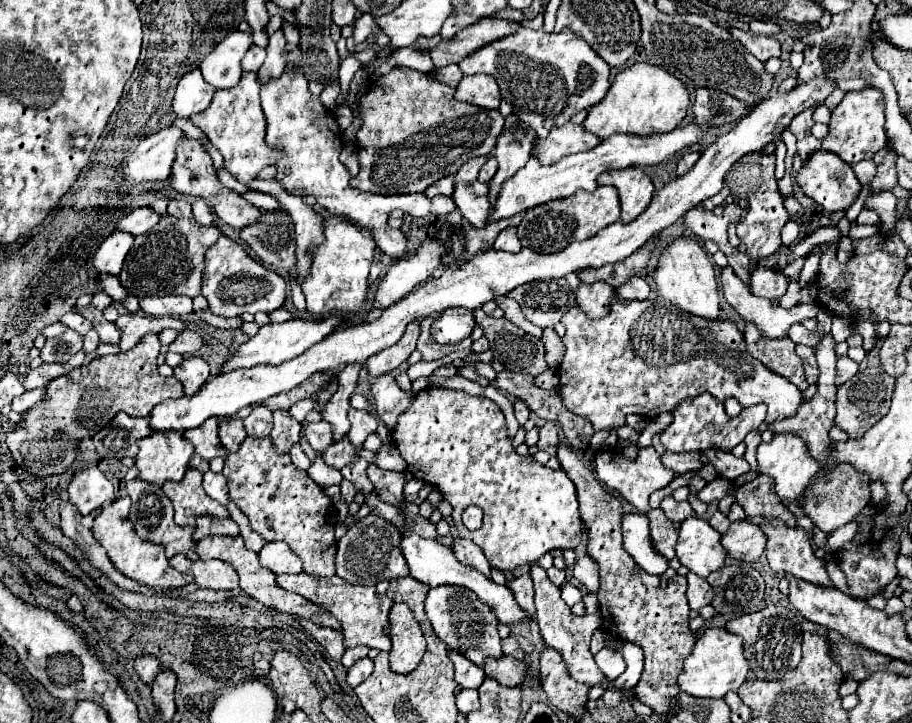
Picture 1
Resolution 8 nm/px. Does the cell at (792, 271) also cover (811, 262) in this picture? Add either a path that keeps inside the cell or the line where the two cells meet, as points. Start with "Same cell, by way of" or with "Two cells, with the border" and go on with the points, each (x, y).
Two cells, with the border (798, 281), (800, 279), (800, 273), (802, 272), (802, 269), (804, 267), (804, 257)

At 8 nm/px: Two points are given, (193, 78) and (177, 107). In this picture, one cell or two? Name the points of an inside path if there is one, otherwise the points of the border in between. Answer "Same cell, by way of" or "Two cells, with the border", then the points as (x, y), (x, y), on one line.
Same cell, by way of (191, 93)

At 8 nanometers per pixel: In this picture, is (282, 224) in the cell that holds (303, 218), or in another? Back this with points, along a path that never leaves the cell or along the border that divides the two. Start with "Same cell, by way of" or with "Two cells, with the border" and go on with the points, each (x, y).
Two cells, with the border (280, 208), (284, 208), (286, 211), (288, 211), (288, 213), (292, 216), (294, 222), (297, 257), (295, 266)

